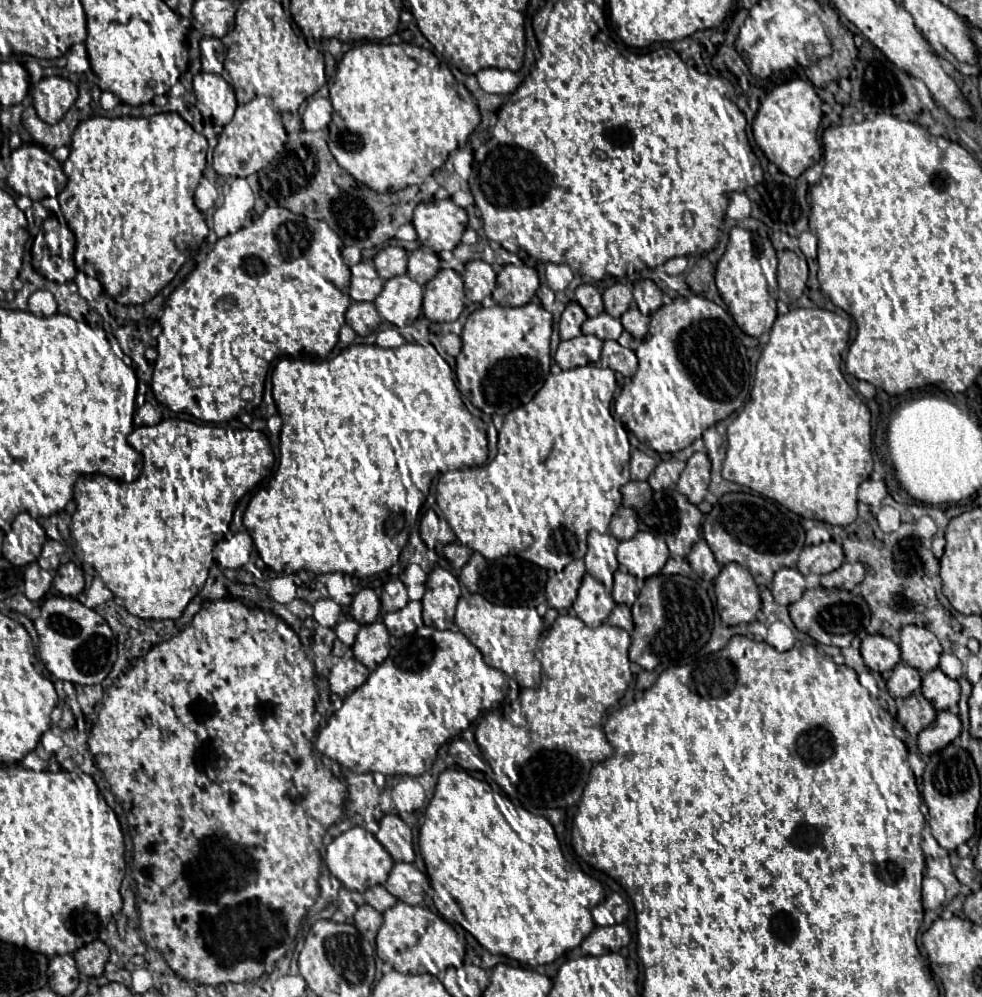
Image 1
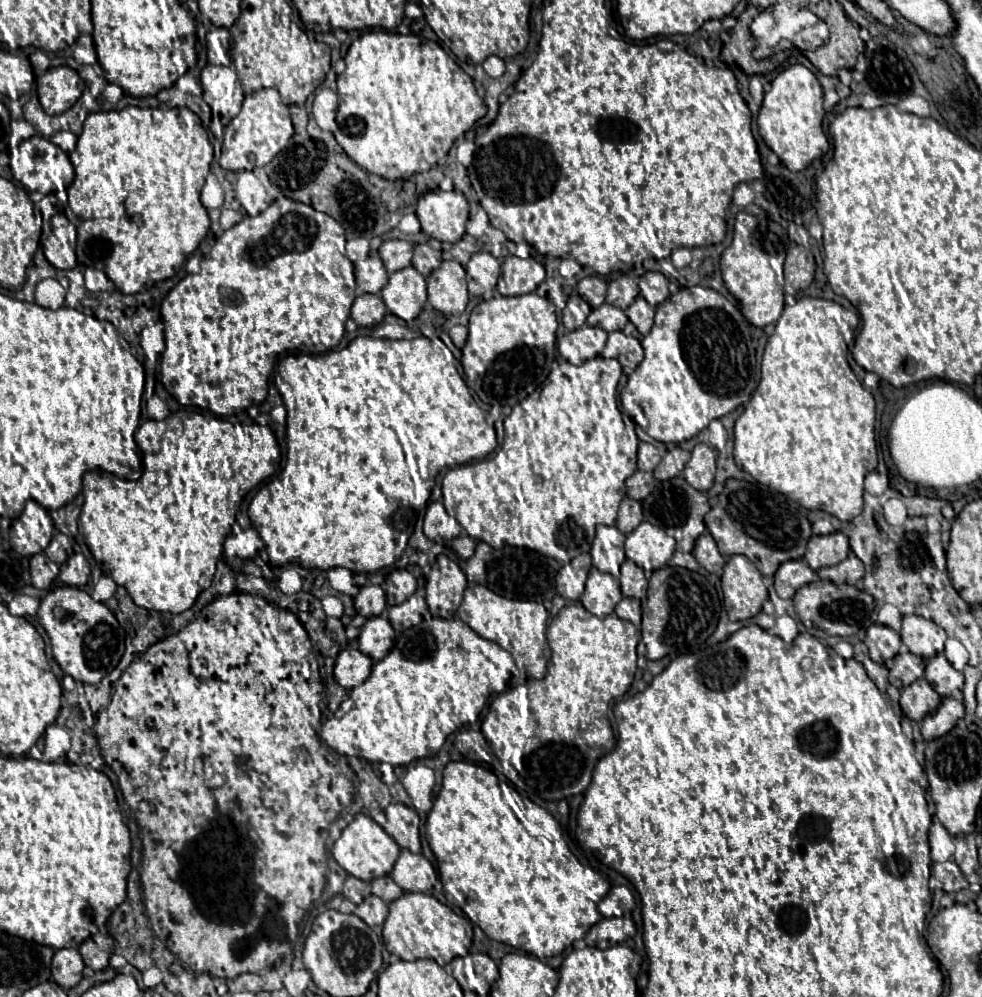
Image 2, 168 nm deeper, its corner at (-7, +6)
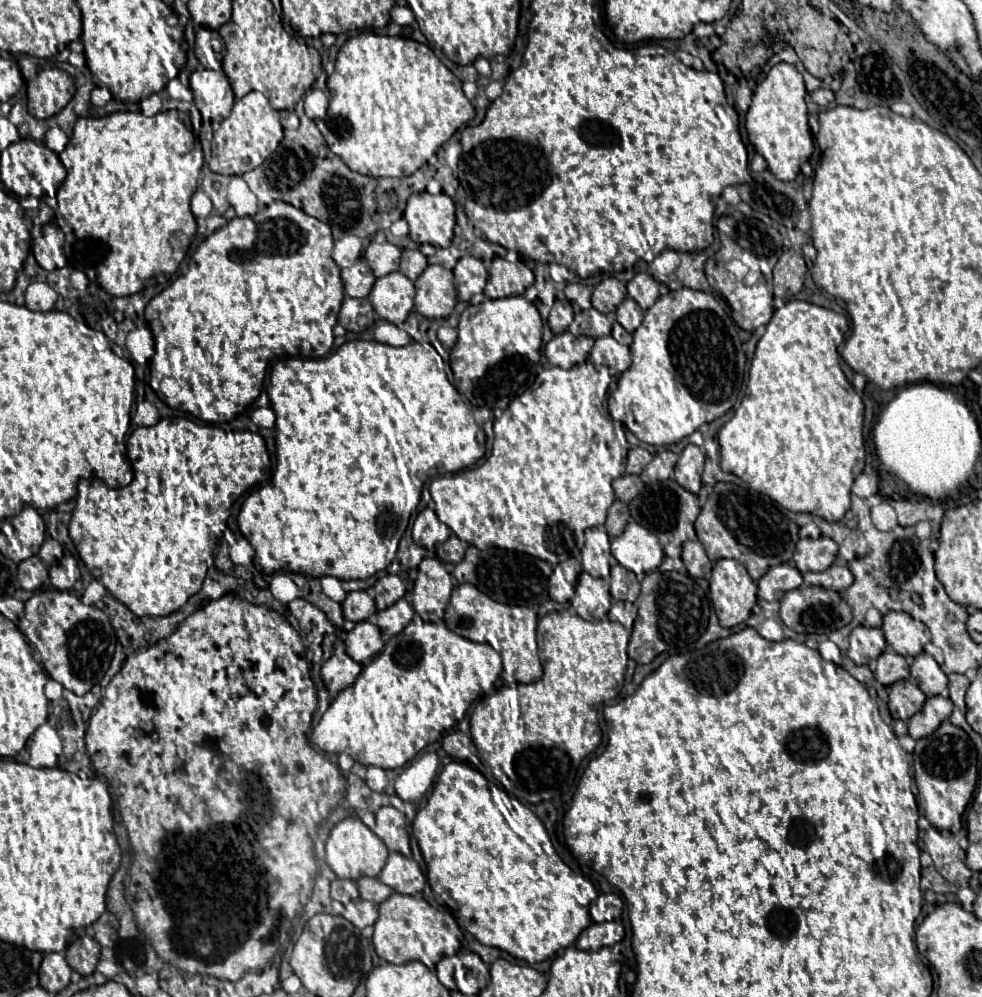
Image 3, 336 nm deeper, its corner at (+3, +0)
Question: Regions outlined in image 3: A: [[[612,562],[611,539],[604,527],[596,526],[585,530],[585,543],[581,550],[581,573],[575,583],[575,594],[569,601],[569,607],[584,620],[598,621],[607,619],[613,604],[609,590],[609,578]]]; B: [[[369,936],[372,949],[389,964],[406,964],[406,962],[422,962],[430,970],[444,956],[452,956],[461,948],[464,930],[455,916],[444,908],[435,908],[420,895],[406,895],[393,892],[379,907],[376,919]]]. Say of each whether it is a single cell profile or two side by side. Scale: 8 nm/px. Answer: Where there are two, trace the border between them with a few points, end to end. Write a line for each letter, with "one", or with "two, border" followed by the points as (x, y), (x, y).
A: two, border (582, 571), (587, 571), (595, 577), (601, 577), (608, 581)
B: one

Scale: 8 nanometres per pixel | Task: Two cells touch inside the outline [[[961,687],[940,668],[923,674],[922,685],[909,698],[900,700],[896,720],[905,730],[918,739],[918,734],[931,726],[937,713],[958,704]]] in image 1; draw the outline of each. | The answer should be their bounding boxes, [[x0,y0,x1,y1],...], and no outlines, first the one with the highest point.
[[921,668,961,712],[896,689,937,739]]

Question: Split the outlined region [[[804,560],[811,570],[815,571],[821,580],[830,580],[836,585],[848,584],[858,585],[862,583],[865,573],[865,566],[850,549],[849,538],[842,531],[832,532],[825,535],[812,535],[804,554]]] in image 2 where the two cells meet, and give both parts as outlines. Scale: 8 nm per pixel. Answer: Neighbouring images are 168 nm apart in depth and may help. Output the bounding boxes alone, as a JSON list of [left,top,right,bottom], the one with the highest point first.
[[804,531,851,570],[815,552,865,585]]

